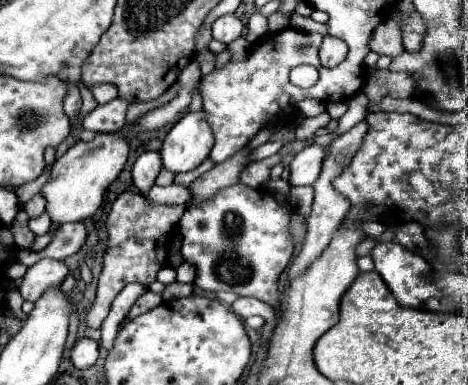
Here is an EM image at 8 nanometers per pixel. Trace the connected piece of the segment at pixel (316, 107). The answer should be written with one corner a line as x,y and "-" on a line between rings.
305,99
303,103
299,103
299,111
305,117
315,117
315,115
321,115
325,111
325,103
323,101
315,101
315,99

